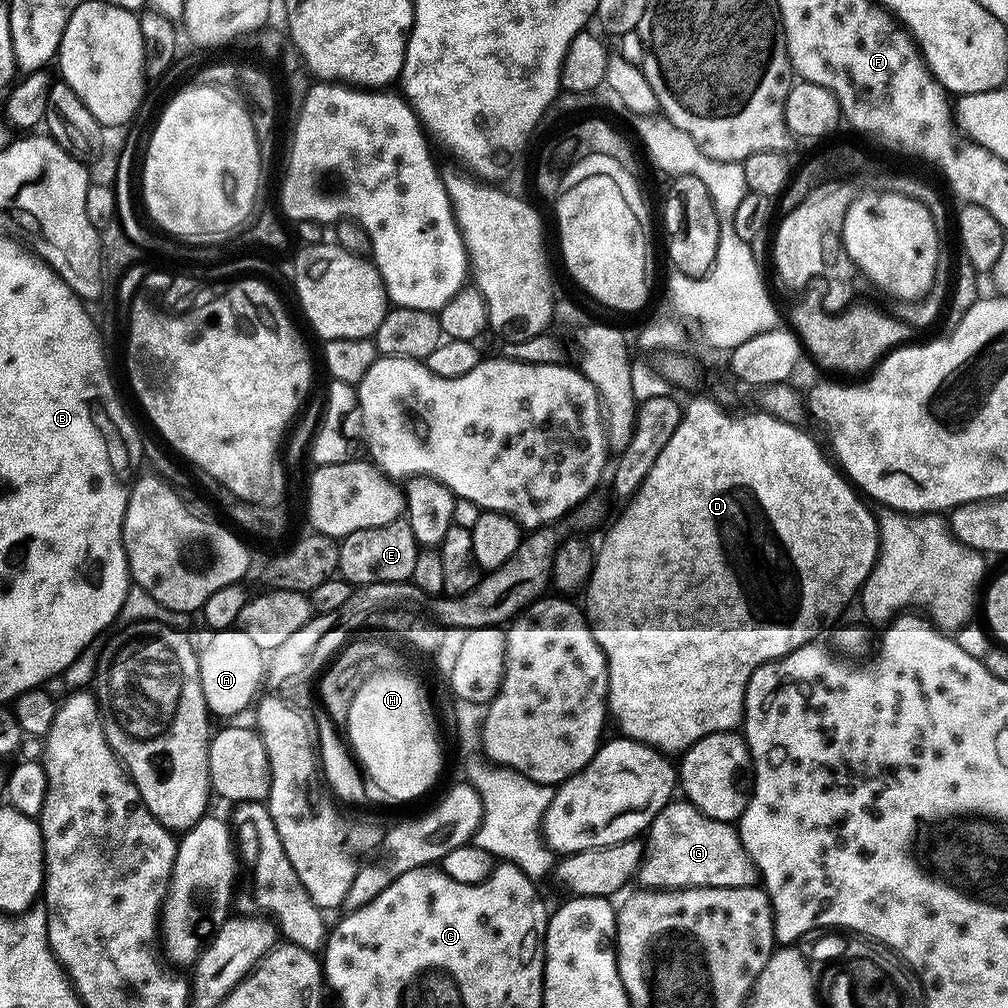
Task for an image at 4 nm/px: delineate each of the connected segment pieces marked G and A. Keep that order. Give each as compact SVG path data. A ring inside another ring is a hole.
M680 798L669 802L652 819L646 833L639 880L639 887L644 890L750 888L757 883L758 873L746 846L742 846L739 831L731 823L716 821Z
M216 630L211 635L208 645L198 652L202 694L213 717L233 718L240 712L249 711L250 705L257 699L261 691L260 679L264 680L266 676L266 652L254 646L250 634L242 630Z

